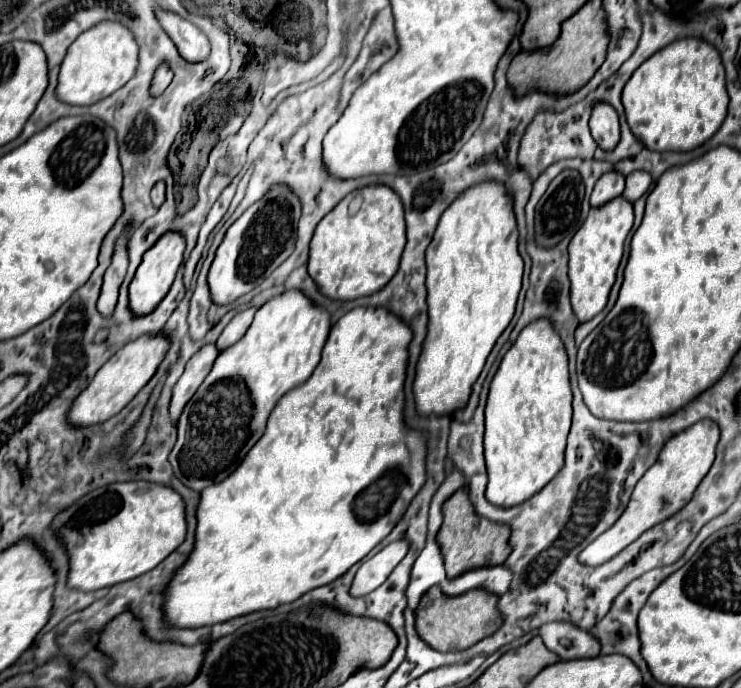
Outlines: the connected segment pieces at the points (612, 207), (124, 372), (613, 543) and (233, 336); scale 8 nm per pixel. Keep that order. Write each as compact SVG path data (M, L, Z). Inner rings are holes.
M617 197L603 207L591 209L581 229L569 243L569 279L571 279L571 307L579 323L593 319L607 305L609 291L615 283L615 273L623 257L625 237L633 227L633 205Z
M143 335L131 343L127 343L123 349L119 349L93 377L89 387L77 395L73 401L73 407L69 411L69 423L73 427L87 427L93 423L105 423L113 415L117 415L135 395L137 391L153 377L159 363L163 361L165 353L169 349L169 341L165 335Z
M693 425L693 427L685 429L683 433L677 433L675 437L671 437L665 443L657 463L653 467L649 467L645 471L645 475L637 481L623 515L617 519L617 523L611 529L607 529L603 535L599 535L593 543L589 543L579 553L579 563L581 565L601 565L601 563L609 561L613 555L617 555L629 543L633 543L643 531L651 529L657 523L663 523L665 519L669 519L677 511L681 511L693 497L701 479L707 475L707 471L715 459L717 441L719 441L719 427L715 427L715 425Z
M253 307L237 313L237 315L231 319L231 323L223 329L223 333L219 335L219 339L217 339L217 343L215 343L217 349L219 349L219 351L225 351L225 349L229 349L233 343L237 343L237 341L245 335L245 331L249 329L249 325L251 325L251 321L253 321L253 315L255 315L255 309L253 309Z

